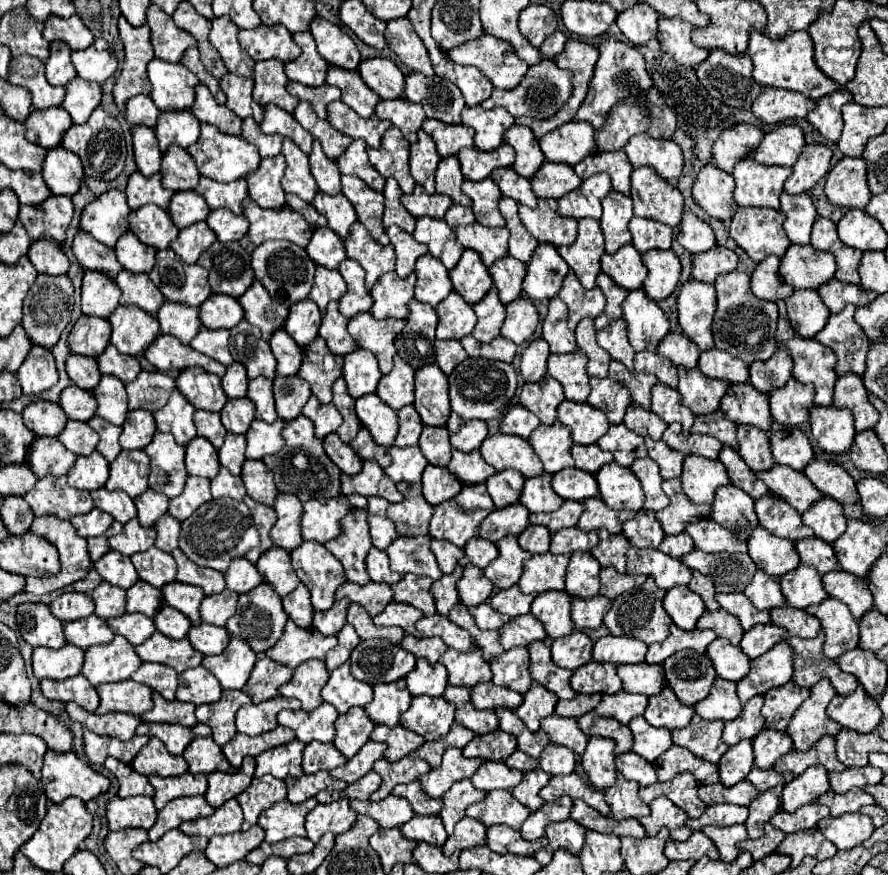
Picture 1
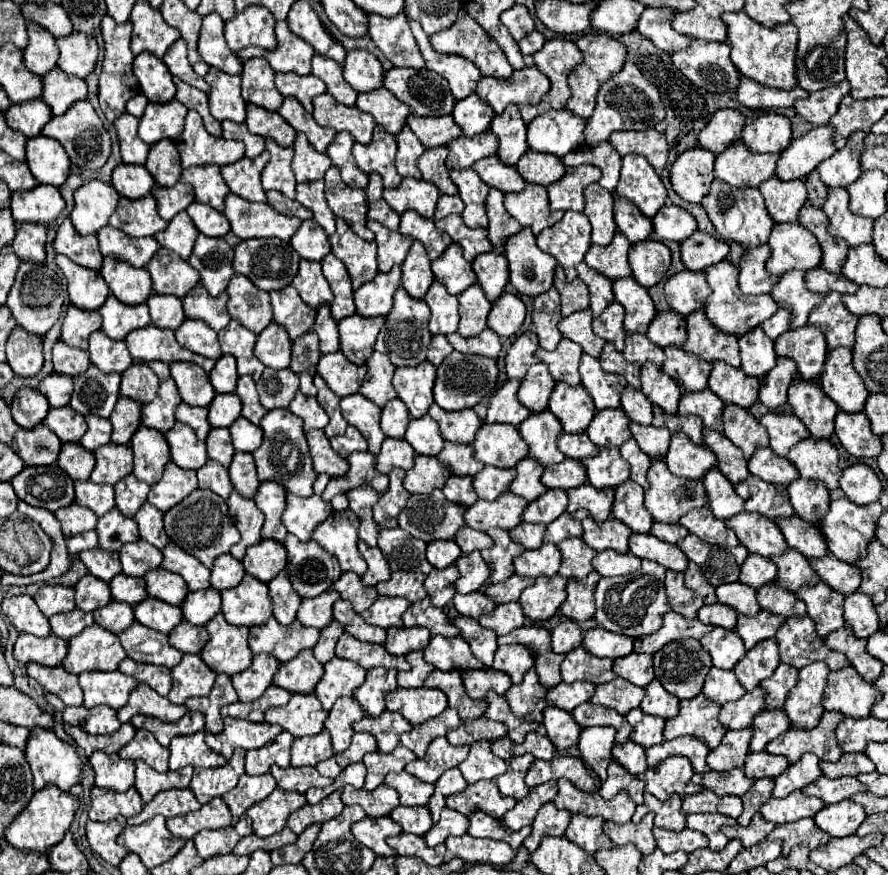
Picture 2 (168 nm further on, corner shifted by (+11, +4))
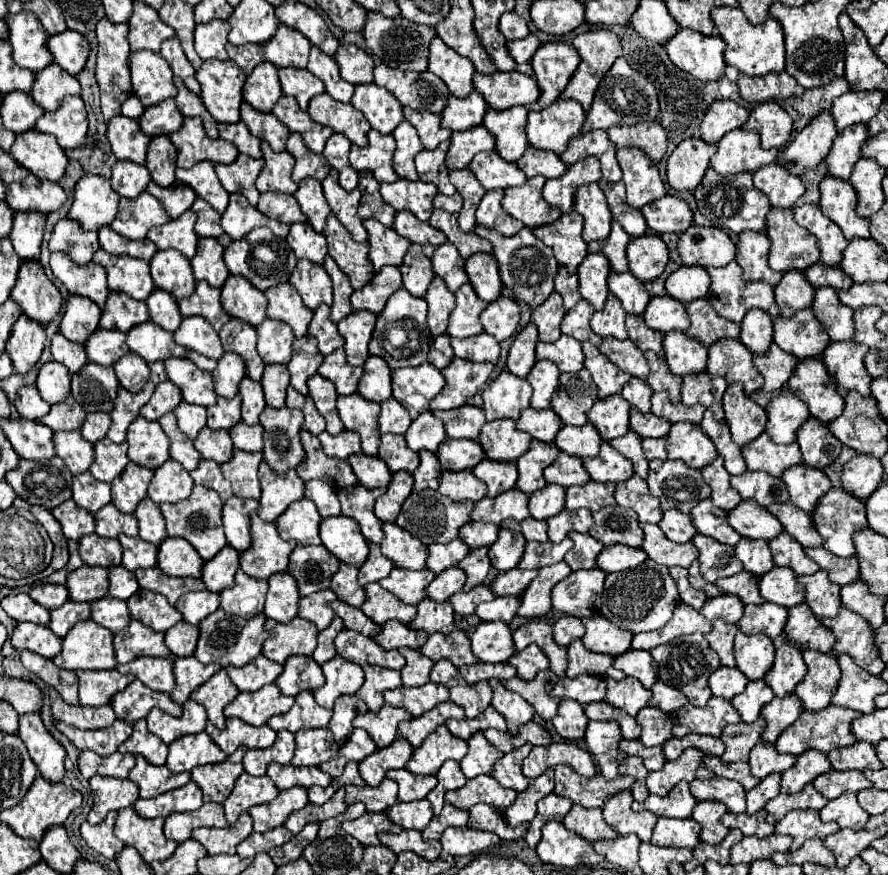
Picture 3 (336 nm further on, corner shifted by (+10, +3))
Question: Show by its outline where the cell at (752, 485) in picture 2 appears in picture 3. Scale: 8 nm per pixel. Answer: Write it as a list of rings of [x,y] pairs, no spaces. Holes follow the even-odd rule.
[[[744,471],[742,475],[732,475],[730,483],[742,495],[742,499],[754,499],[762,507],[790,501],[786,483],[764,471]]]

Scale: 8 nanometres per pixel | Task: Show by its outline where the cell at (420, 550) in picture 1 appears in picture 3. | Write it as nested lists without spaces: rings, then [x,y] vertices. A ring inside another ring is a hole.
[[[396,523],[382,525],[382,555],[388,557],[394,565],[404,569],[424,569],[426,567],[426,545],[418,543],[408,531]]]

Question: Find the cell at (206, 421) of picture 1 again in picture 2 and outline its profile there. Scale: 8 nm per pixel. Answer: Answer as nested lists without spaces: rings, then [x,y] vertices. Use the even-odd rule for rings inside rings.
[[[179,404],[177,412],[175,412],[175,418],[187,426],[191,426],[197,434],[197,438],[205,440],[211,426],[209,426],[209,420],[207,420],[207,408],[193,408],[193,406],[187,406],[187,404]]]

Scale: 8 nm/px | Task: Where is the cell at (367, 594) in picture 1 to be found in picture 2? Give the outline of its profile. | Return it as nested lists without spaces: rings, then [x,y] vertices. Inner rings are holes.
[[[353,572],[341,574],[341,578],[337,582],[333,582],[333,586],[329,590],[339,592],[341,598],[349,600],[359,614],[365,612],[377,600],[377,596],[379,596],[375,586],[365,586],[361,582],[361,578],[357,574],[353,574]]]

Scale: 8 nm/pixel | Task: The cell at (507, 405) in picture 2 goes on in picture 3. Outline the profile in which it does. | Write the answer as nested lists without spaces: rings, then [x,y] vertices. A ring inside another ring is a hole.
[[[504,369],[492,383],[490,387],[482,393],[484,399],[484,411],[486,419],[518,419],[520,411],[530,407],[530,397],[532,397],[532,385]]]

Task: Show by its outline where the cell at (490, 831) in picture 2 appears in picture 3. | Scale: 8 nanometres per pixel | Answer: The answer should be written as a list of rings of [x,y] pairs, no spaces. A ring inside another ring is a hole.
[[[476,803],[470,807],[470,819],[468,819],[468,827],[474,829],[484,829],[484,831],[494,831],[502,841],[516,841],[522,839],[528,823],[520,823],[516,827],[506,823],[506,817],[500,809],[486,805],[486,803]]]

